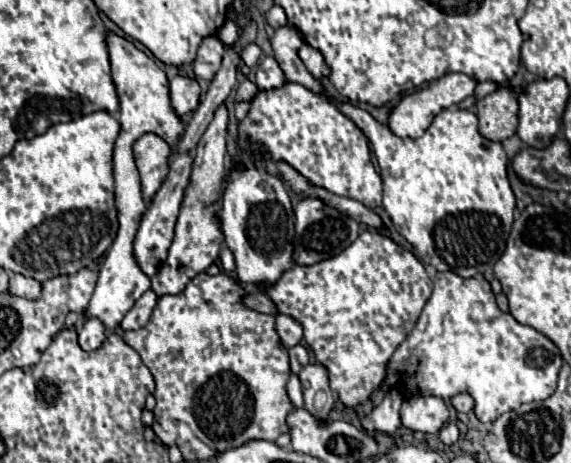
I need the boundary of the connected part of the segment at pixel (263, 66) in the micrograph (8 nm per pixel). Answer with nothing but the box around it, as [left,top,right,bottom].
[256,56,286,90]

